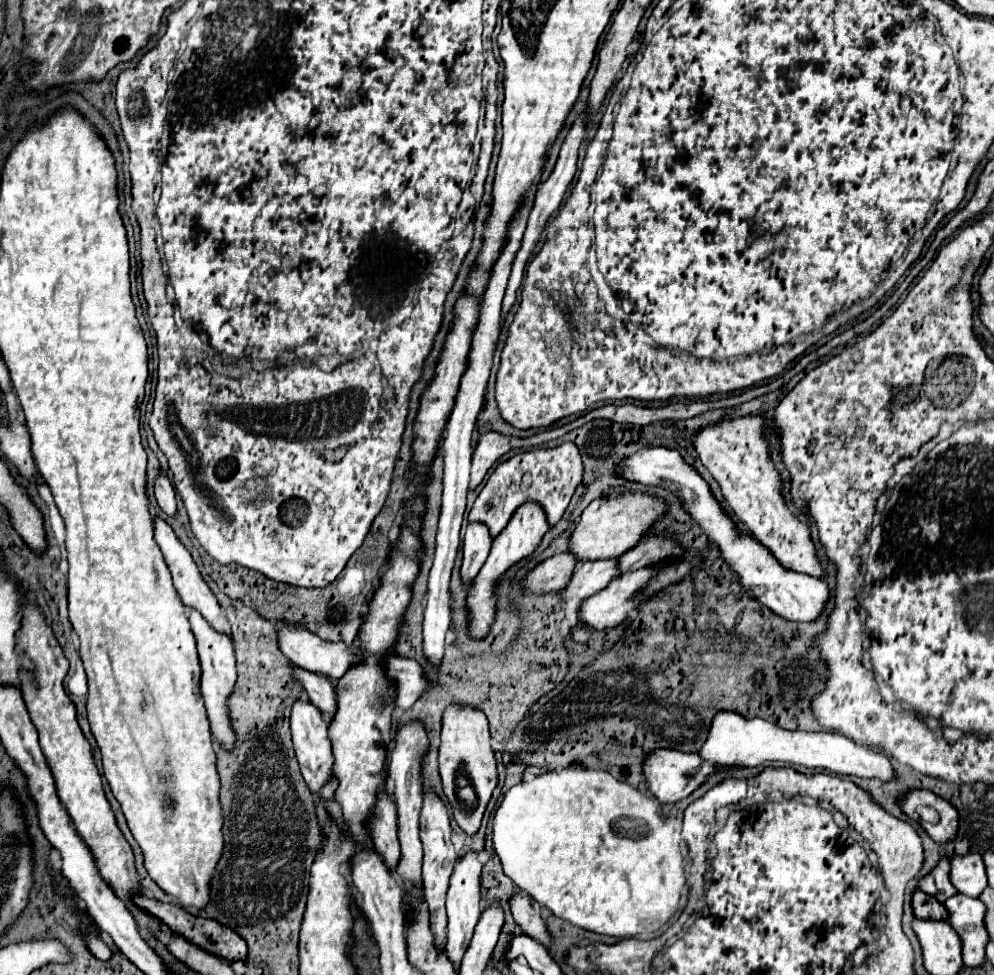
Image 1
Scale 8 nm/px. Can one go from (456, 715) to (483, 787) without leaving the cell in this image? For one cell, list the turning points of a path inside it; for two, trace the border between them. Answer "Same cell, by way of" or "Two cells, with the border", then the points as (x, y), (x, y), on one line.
Same cell, by way of (472, 751)

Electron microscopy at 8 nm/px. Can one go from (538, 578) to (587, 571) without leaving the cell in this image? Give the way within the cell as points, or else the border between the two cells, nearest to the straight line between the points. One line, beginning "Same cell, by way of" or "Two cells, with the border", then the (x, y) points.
Two cells, with the border (560, 593), (564, 591), (564, 588), (568, 587), (579, 561)

